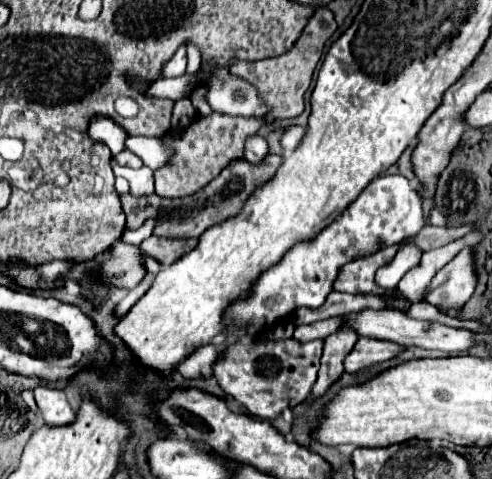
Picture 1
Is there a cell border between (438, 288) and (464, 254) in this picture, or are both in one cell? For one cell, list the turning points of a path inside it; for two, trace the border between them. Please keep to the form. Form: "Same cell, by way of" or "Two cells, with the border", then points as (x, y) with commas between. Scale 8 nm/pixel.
Same cell, by way of (448, 287)

